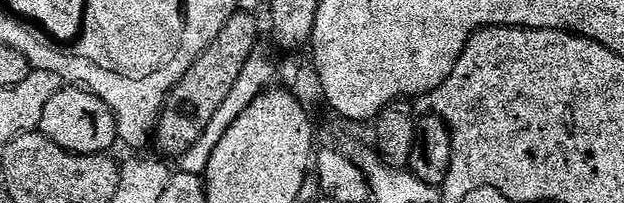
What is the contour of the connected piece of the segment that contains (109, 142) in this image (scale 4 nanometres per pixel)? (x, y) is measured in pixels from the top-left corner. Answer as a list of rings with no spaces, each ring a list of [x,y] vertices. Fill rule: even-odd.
[[[69,84],[51,100],[47,100],[47,108],[43,108],[43,120],[39,127],[59,148],[72,154],[103,154],[112,151],[113,145],[118,145],[116,117],[112,108],[99,96],[77,84]]]

